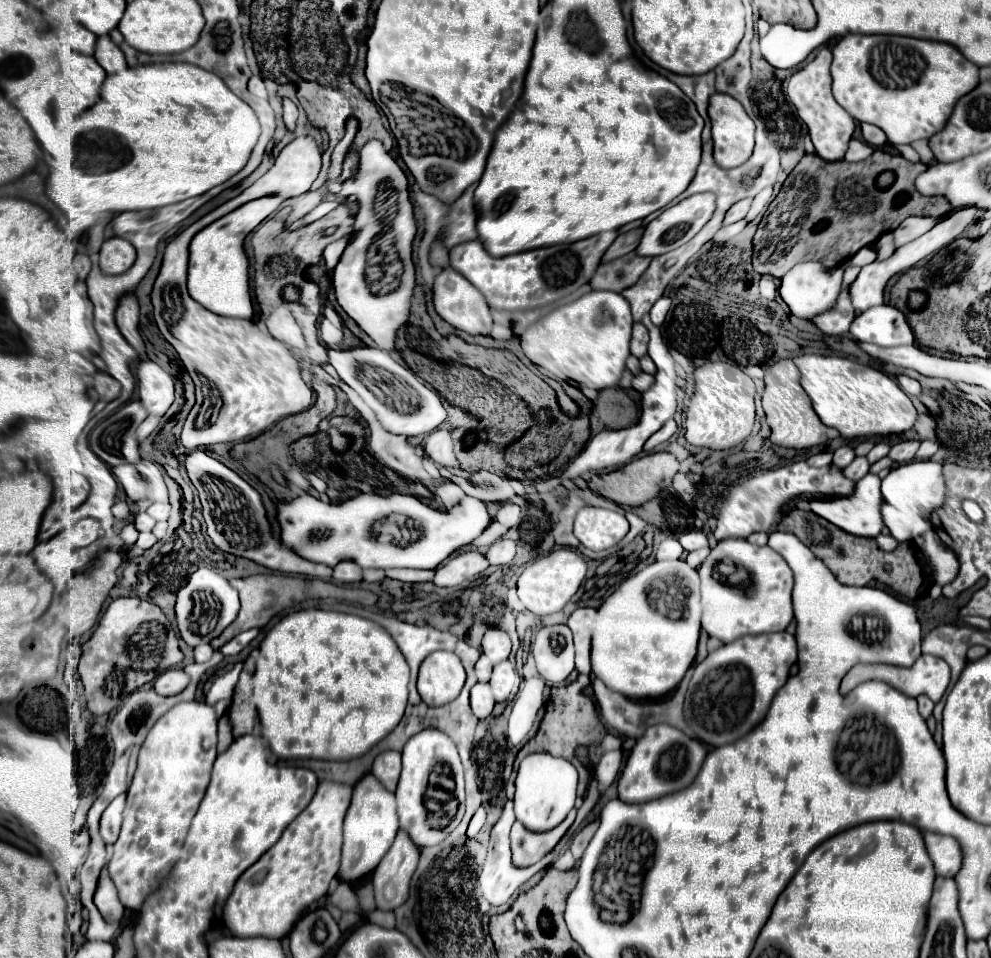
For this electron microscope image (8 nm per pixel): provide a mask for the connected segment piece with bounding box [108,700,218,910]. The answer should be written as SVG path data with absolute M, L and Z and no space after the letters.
M204 700L178 702L152 726L140 748L138 768L126 794L122 830L114 842L112 860L108 862L110 878L124 908L138 910L146 894L156 890L170 872L170 866L182 850L190 820L210 784L218 742L216 722L214 708Z

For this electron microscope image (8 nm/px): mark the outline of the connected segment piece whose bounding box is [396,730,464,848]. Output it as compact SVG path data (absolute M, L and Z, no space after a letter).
M422 730L422 734L416 734L414 738L410 738L410 742L402 750L402 776L400 776L398 790L396 790L400 830L404 830L418 848L438 846L440 842L444 842L444 838L452 830L452 828L448 828L448 830L430 828L428 818L426 818L424 798L426 798L426 788L428 788L428 776L430 776L430 772L432 772L432 768L436 764L448 764L452 768L452 774L454 774L456 784L458 784L460 806L458 806L458 814L456 814L456 818L454 818L452 824L458 824L460 818L464 816L464 770L462 770L462 762L460 762L458 750L454 746L454 742L450 742L450 738L446 738L446 734L442 734L440 730Z

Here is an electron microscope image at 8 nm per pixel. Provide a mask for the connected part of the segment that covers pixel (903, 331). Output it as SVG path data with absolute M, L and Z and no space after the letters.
M890 304L874 306L858 314L850 326L850 334L858 342L870 342L884 348L914 344L914 336L904 314Z

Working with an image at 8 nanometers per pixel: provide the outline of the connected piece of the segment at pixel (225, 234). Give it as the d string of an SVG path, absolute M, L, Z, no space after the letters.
M258 198L246 206L240 206L232 214L222 216L204 230L200 230L190 244L188 262L188 294L206 310L228 318L252 318L252 298L248 284L248 258L244 254L244 238L272 214L284 198Z

